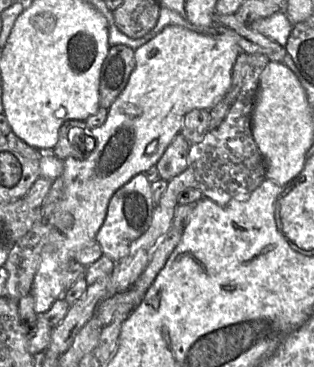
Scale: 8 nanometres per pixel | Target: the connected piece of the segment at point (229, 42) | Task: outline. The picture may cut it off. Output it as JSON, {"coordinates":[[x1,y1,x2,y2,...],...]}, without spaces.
{"coordinates":[[169,25,144,45,135,50,135,66,124,90,108,109,106,121,92,128,91,150,84,156,68,156,64,159,62,173,63,191,53,213,53,227,42,249,34,276,31,294,37,315,47,312,52,304,64,296,61,271,73,261,75,253,92,245,102,226,109,201,113,194,138,173,157,166,174,137,180,133,184,116,194,109,210,110,227,94,232,82,232,69,242,51,232,35,210,35,178,25]]}

